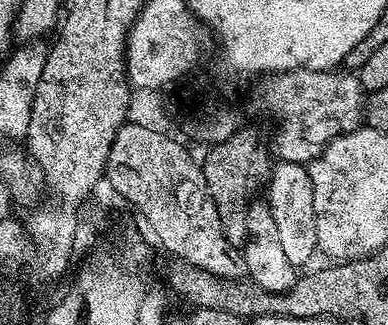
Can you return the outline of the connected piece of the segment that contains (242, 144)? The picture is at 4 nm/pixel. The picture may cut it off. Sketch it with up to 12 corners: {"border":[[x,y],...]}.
{"border":[[235,130],[200,159],[226,242],[246,243],[250,194],[270,155],[254,131]]}

